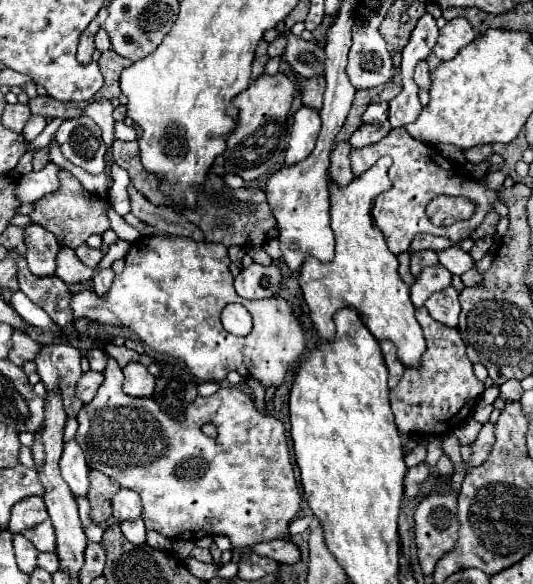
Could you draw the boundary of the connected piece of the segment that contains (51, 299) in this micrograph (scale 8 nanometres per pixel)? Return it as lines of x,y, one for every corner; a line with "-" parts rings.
25,259
21,261
21,267
19,267
19,291
23,291
35,305
39,305
43,311
47,311
47,315
59,325
59,327
65,327
73,321
73,313
71,313
71,307
69,307
69,299
73,297
71,289
55,275
51,277
35,277
29,269
27,269
27,263

